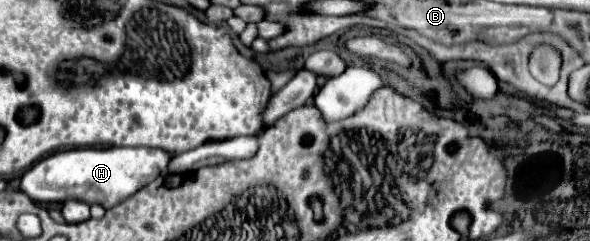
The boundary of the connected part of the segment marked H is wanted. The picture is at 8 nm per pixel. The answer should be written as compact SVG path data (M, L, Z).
M150 147L58 151L28 169L20 181L20 189L38 203L62 203L66 199L78 199L84 203L98 203L108 209L146 187L146 183L158 175L166 175L172 159L174 155L170 151Z

